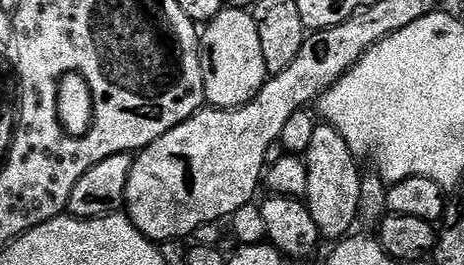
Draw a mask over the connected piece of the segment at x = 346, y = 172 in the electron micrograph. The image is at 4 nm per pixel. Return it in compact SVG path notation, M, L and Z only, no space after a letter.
M318 123L311 146L303 154L307 166L307 194L304 201L309 205L311 218L319 226L326 241L340 241L354 231L361 216L362 169L357 169L358 157L347 146L343 134L327 123Z

